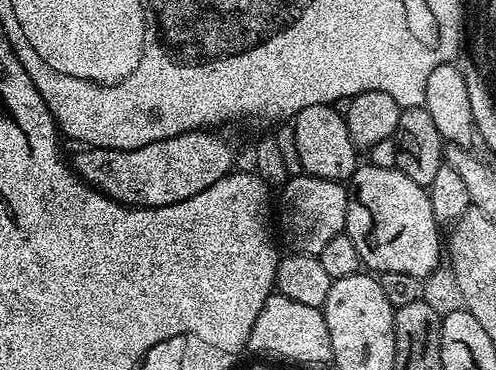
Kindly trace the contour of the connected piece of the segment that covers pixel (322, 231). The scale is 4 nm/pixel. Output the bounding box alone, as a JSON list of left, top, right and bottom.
[276,173,348,255]

